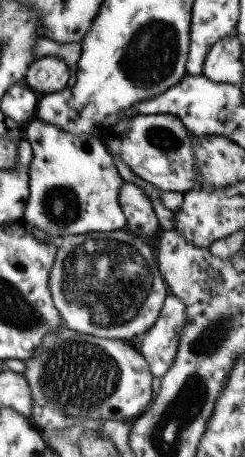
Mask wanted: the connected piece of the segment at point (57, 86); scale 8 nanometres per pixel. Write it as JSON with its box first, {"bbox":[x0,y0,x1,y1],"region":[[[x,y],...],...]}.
{"bbox":[24,55,71,94],"region":[[[47,55],[32,63],[24,79],[38,94],[50,94],[67,87],[71,67],[60,57]]]}

